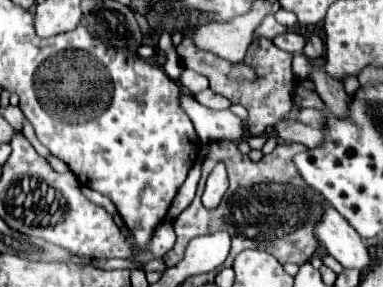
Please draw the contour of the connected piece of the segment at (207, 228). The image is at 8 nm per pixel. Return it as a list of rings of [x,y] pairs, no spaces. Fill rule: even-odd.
[[[215,141],[209,145],[209,155],[203,161],[203,175],[198,183],[193,203],[173,221],[173,229],[177,233],[175,247],[163,257],[167,265],[177,265],[183,259],[187,243],[193,237],[215,233],[215,231],[229,231],[231,235],[231,253],[223,267],[231,267],[237,253],[243,249],[261,249],[271,253],[281,265],[295,263],[303,265],[317,249],[317,239],[313,235],[313,227],[317,225],[317,215],[321,215],[321,195],[309,189],[309,185],[297,175],[293,167],[293,155],[303,151],[305,147],[297,143],[279,143],[271,155],[263,155],[261,161],[253,163],[247,155],[237,151],[233,141]],[[223,161],[229,173],[229,189],[221,201],[221,205],[213,211],[201,205],[201,193],[204,192],[206,179],[217,165]]]

